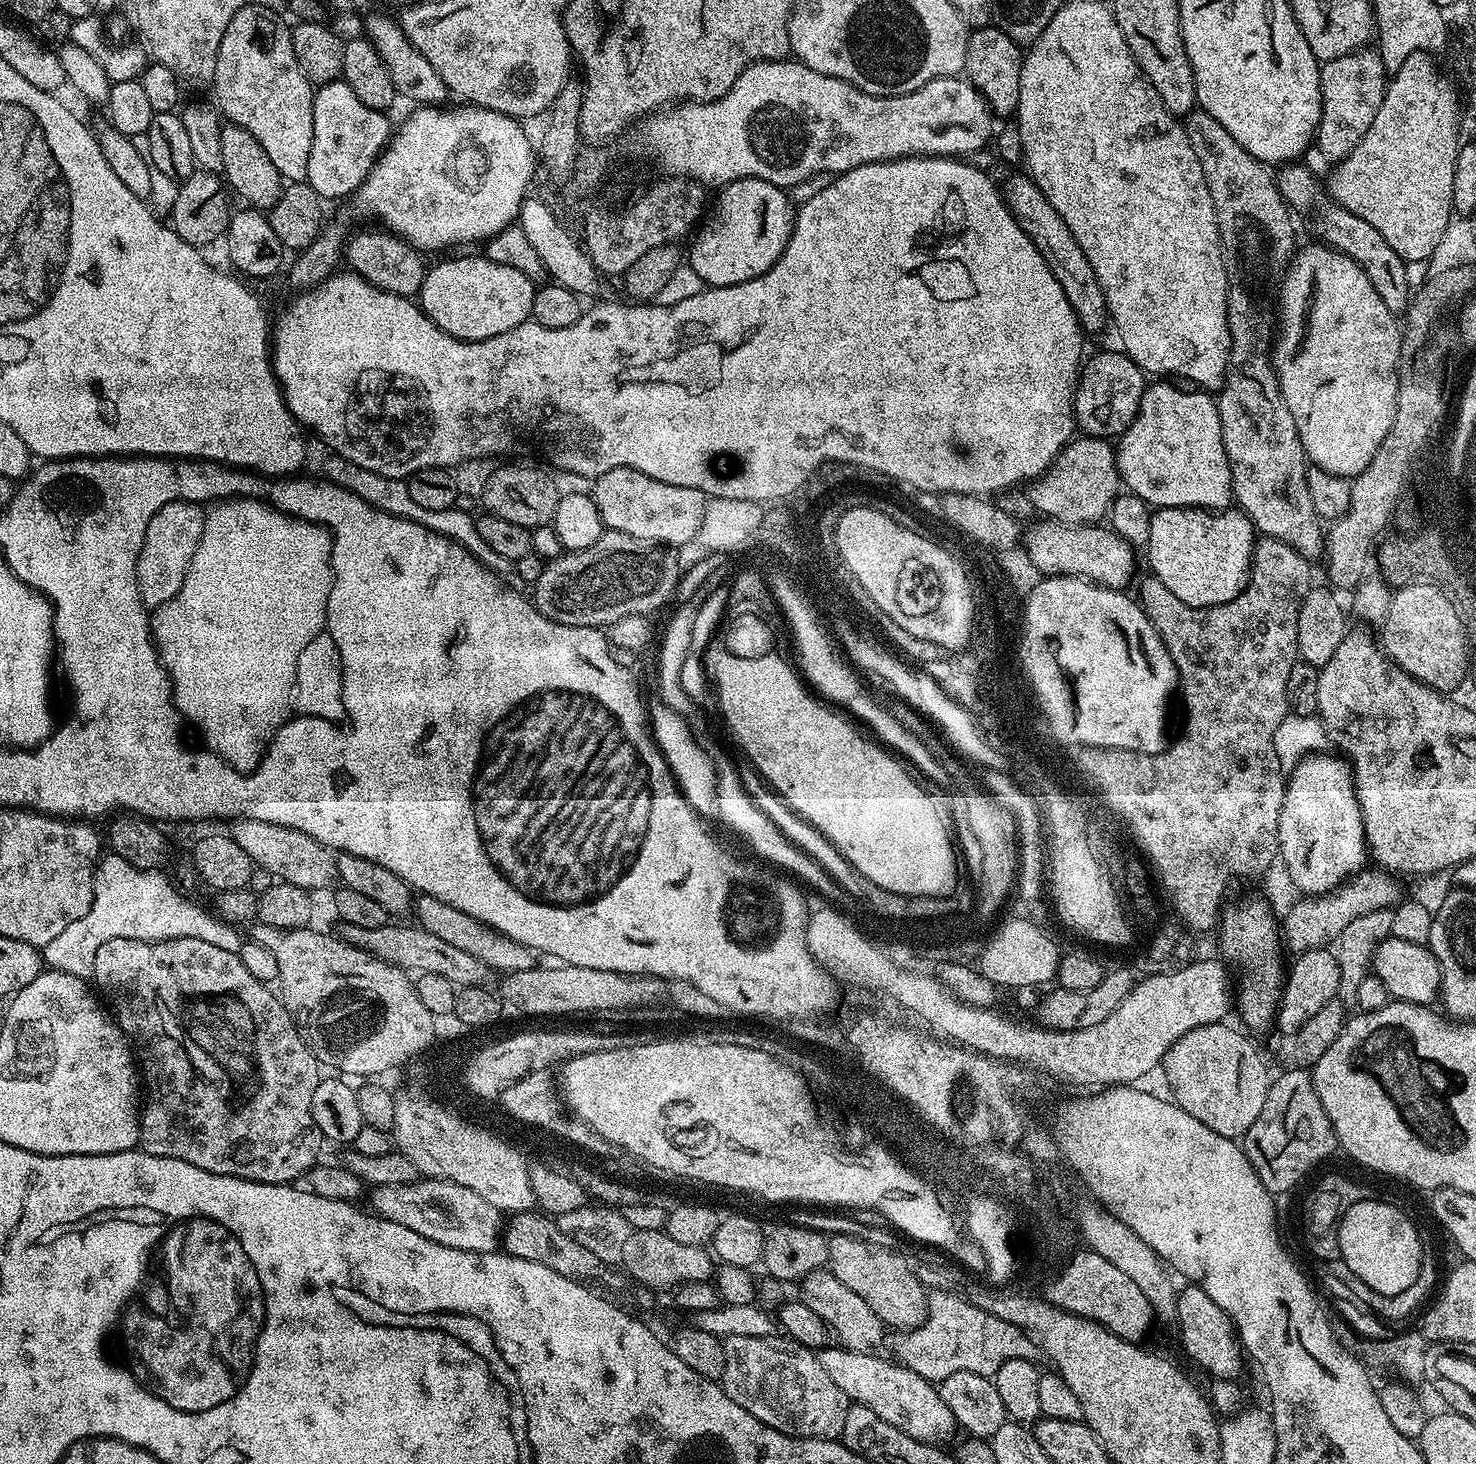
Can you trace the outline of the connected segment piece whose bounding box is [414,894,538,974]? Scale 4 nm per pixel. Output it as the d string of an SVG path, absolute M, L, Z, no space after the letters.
M423 894L417 895L414 900L415 916L415 923L419 927L442 938L445 942L450 942L450 946L463 950L473 958L478 958L478 962L486 962L488 968L495 973L511 974L537 967L538 956L533 949L527 948L522 942L514 942L514 938L503 936L501 932L497 932L488 924L483 924L481 920L470 914L462 914L462 910L454 906L446 906L446 902L438 902L438 898Z

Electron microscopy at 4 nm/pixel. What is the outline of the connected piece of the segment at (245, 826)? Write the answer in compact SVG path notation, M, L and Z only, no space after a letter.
M234 820L227 825L226 835L234 838L234 842L238 842L238 846L250 854L255 867L268 870L281 884L293 884L305 888L309 894L317 894L323 888L331 889L337 883L336 856L332 849L310 834L302 834L302 830L274 826L274 822Z

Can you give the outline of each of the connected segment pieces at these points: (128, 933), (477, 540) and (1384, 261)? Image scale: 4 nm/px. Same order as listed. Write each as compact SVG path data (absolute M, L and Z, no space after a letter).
M115 854L101 855L92 878L90 910L86 910L78 922L70 922L62 934L44 944L42 955L45 965L51 971L74 974L74 978L87 981L94 970L94 954L98 954L98 949L105 942L110 942L110 938L202 938L202 942L239 953L246 942L245 937L240 937L241 929L221 920L211 911L206 912L190 897L176 892L175 886L162 873L160 870L130 866L126 858Z
M328 454L328 457L325 458L322 476L323 479L332 480L338 486L358 494L358 498L370 502L370 506L374 506L386 514L413 520L434 530L439 536L445 536L458 542L471 556L478 558L478 562L482 562L482 566L495 572L501 580L508 582L515 577L516 565L514 561L510 558L502 558L502 554L490 550L490 545L483 540L482 534L478 534L477 517L463 512L463 507L457 506L446 510L422 510L422 506L418 506L418 502L414 502L414 497L410 495L407 479L399 480L398 478L390 478L386 474L374 474L374 470L366 470L366 466L358 466L358 462L350 462L346 457L335 454Z
M1291 162L1283 165L1274 176L1276 188L1288 206L1297 214L1306 216L1312 223L1315 239L1337 252L1346 253L1351 260L1358 262L1378 291L1386 308L1394 314L1403 313L1410 302L1412 282L1407 276L1407 261L1403 260L1386 238L1375 230L1374 226L1358 215L1350 214L1316 181L1316 176L1304 165L1304 162Z

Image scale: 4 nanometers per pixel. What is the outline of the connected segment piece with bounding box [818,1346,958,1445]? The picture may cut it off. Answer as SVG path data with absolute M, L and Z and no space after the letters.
M825 1346L819 1349L818 1359L822 1370L830 1374L834 1386L838 1386L838 1390L842 1390L842 1394L846 1394L851 1403L861 1404L874 1410L874 1414L878 1414L882 1422L890 1422L890 1426L898 1426L902 1434L910 1434L910 1438L920 1440L924 1444L939 1445L944 1442L940 1440L946 1439L952 1431L957 1431L958 1425L954 1414L950 1414L950 1408L942 1402L937 1385L933 1381L914 1374L903 1364L893 1362L891 1359L883 1360L880 1354L851 1352L839 1346Z

